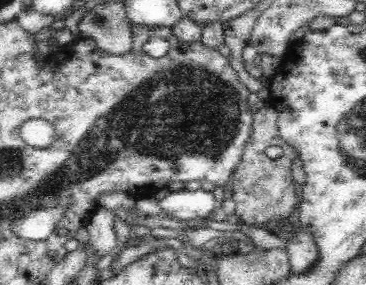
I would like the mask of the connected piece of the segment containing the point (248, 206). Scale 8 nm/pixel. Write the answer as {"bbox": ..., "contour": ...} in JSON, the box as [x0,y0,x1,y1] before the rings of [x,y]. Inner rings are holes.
{"bbox":[228,101,300,226],"contour":[[[270,101],[267,105],[257,108],[253,114],[253,130],[250,139],[246,142],[241,162],[234,168],[234,173],[230,179],[228,196],[236,204],[236,217],[243,225],[265,226],[270,222],[275,224],[284,221],[300,205],[297,193],[297,184],[292,177],[291,166],[294,155],[294,148],[286,144],[279,136],[277,128],[277,111],[271,106]],[[277,145],[283,149],[282,156],[271,159],[266,156],[265,151],[268,147]]]}

